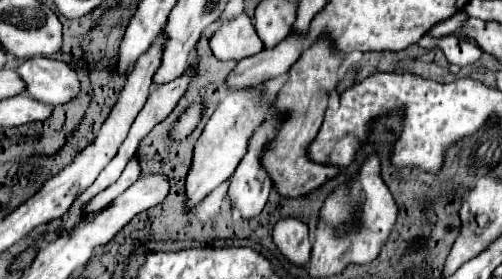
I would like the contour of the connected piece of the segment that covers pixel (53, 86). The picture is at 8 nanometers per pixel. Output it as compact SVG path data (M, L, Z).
M35 56L23 62L17 68L17 74L25 80L27 94L51 106L67 104L81 92L75 70L63 60Z

